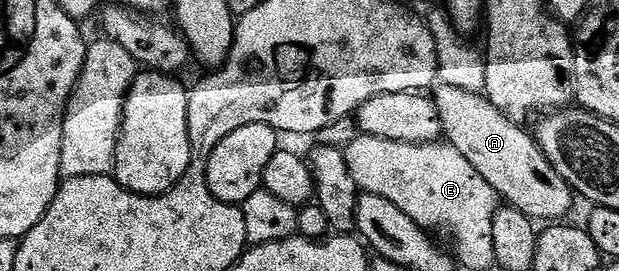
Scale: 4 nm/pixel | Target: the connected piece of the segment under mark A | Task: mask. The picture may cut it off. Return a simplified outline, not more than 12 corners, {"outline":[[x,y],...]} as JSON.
{"outline":[[434,88],[446,142],[504,204],[563,221],[571,186],[486,94]]}

